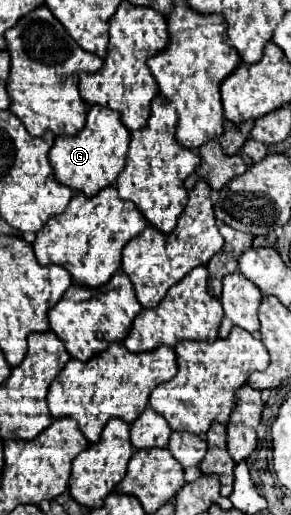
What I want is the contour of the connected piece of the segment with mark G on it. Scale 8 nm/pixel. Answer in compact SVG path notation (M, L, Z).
M91 106L87 112L85 128L77 136L55 138L55 144L49 152L49 162L55 170L55 178L65 186L83 192L85 196L95 196L99 190L111 186L123 172L129 140L131 134L121 124L117 112L109 112L109 108L101 106Z

